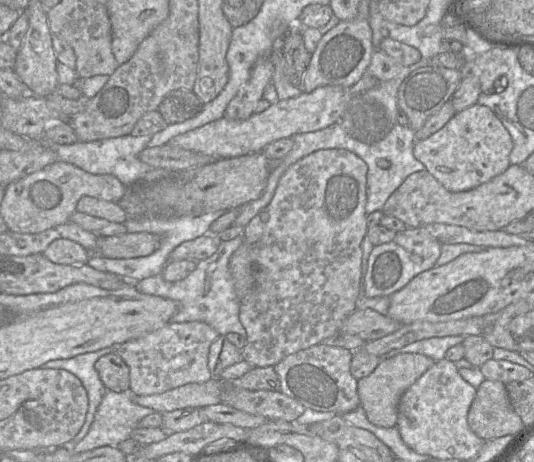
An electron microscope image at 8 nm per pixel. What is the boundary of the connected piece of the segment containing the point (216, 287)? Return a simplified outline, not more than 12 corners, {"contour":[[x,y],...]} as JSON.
{"contour":[[243,234],[220,240],[180,281],[160,273],[143,294],[177,302],[171,322],[201,321],[246,337],[229,270]]}

